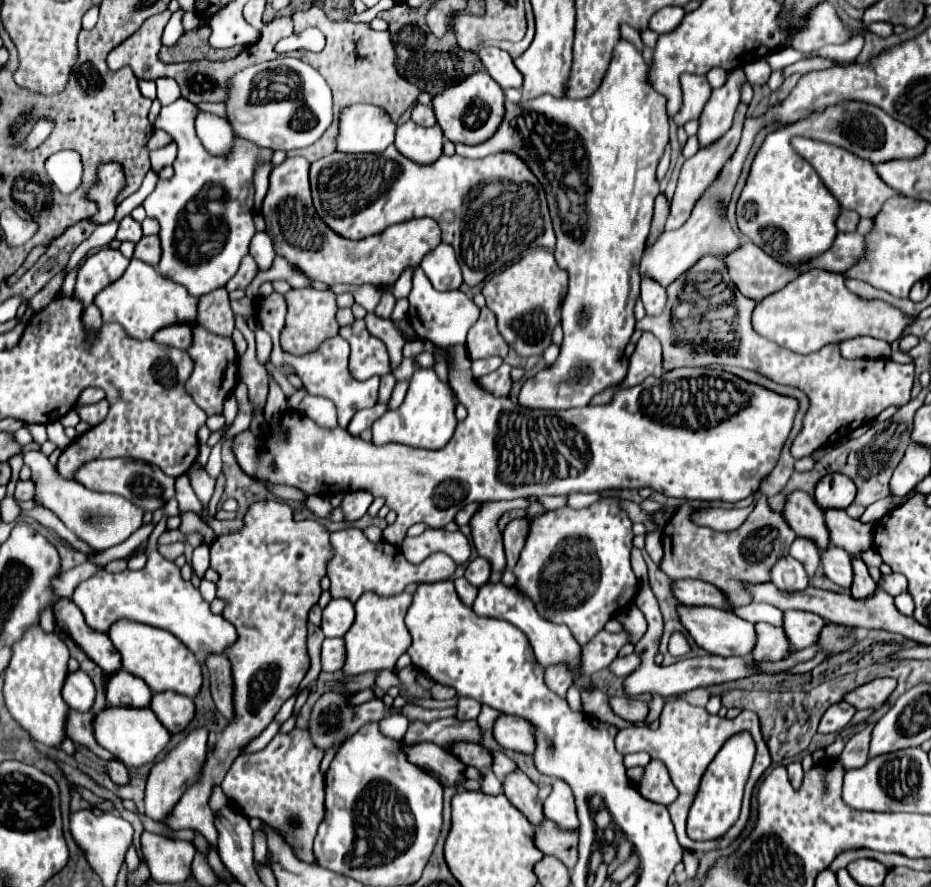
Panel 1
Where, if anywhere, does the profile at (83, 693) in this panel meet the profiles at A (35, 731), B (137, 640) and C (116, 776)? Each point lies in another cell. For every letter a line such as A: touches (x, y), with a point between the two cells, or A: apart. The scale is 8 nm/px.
A: touches (62, 695)
B: apart
C: apart

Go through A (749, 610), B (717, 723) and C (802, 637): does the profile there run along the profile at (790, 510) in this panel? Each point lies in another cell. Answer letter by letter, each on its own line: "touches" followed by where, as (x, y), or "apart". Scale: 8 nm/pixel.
A: apart
B: apart
C: apart

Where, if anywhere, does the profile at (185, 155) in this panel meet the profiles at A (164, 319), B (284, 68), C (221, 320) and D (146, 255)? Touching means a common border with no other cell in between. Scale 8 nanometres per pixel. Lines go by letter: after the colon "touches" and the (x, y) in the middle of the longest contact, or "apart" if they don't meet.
A: touches (176, 282)
B: touches (254, 144)
C: touches (212, 291)
D: touches (161, 249)

